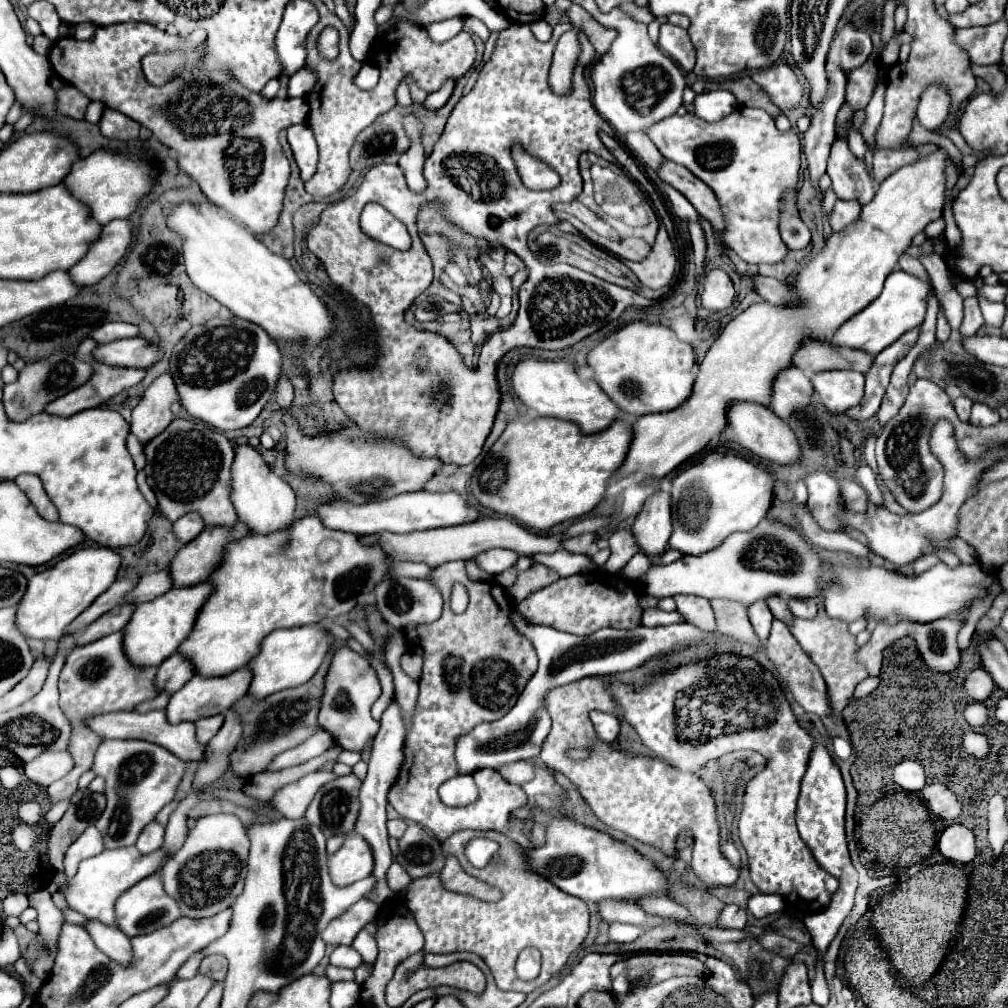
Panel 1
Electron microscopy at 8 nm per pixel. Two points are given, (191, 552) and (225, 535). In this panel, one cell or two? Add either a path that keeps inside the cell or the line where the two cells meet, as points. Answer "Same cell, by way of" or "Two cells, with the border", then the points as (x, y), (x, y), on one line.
Same cell, by way of (207, 542)

